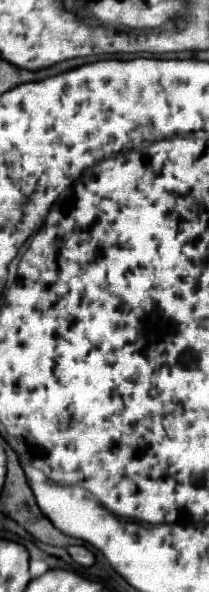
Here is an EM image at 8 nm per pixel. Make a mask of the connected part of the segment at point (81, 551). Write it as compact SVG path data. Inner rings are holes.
M68 546L68 554L80 566L92 566L94 564L94 554L86 546Z

